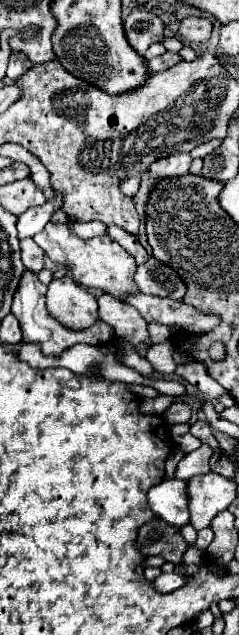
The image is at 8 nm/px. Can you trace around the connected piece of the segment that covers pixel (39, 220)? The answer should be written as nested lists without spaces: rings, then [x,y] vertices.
[[[57,194],[57,198],[53,202],[45,202],[43,206],[35,206],[31,210],[27,210],[25,214],[19,216],[17,220],[17,230],[19,230],[19,238],[31,238],[35,236],[39,230],[43,230],[43,226],[49,222],[51,214],[55,212],[55,208],[61,206],[61,196]]]

